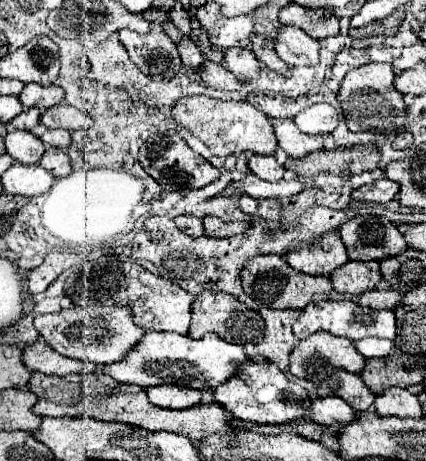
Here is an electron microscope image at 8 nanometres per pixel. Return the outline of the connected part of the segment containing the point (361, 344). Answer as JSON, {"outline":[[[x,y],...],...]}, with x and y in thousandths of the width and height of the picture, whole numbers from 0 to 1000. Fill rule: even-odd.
{"outline":[[[854,733],[854,738],[831,738],[826,751],[836,755],[840,768],[854,777],[901,777],[925,759],[925,746],[915,738],[897,733]]]}

